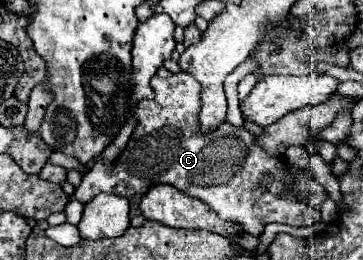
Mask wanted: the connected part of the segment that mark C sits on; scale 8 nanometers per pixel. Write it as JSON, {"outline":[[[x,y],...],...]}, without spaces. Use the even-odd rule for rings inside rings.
{"outline":[[[186,71],[170,73],[162,79],[158,75],[150,81],[154,99],[142,99],[134,107],[136,129],[126,149],[112,165],[98,159],[82,177],[74,197],[88,203],[98,193],[114,193],[122,197],[144,195],[148,187],[166,183],[178,191],[204,201],[220,219],[236,221],[246,233],[260,235],[266,223],[286,223],[294,227],[314,225],[320,221],[320,211],[306,201],[296,201],[288,193],[272,195],[262,183],[266,177],[280,179],[288,187],[288,163],[274,157],[260,143],[258,137],[244,127],[222,123],[210,133],[200,131],[200,83]]]}

